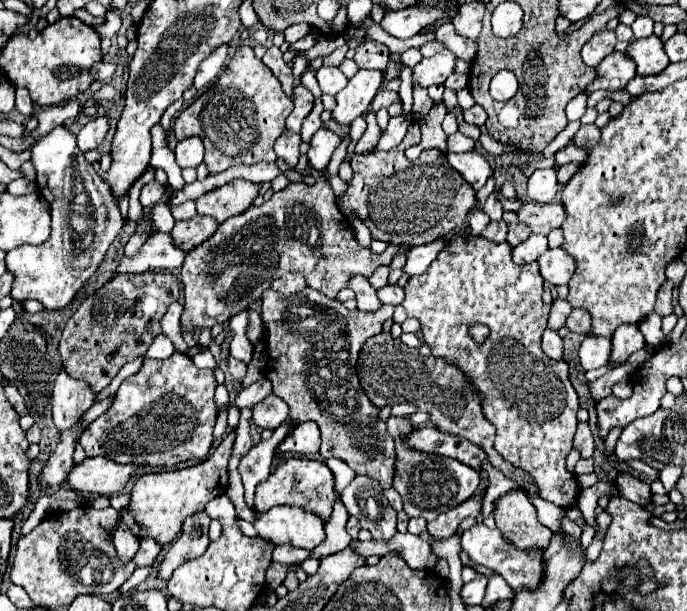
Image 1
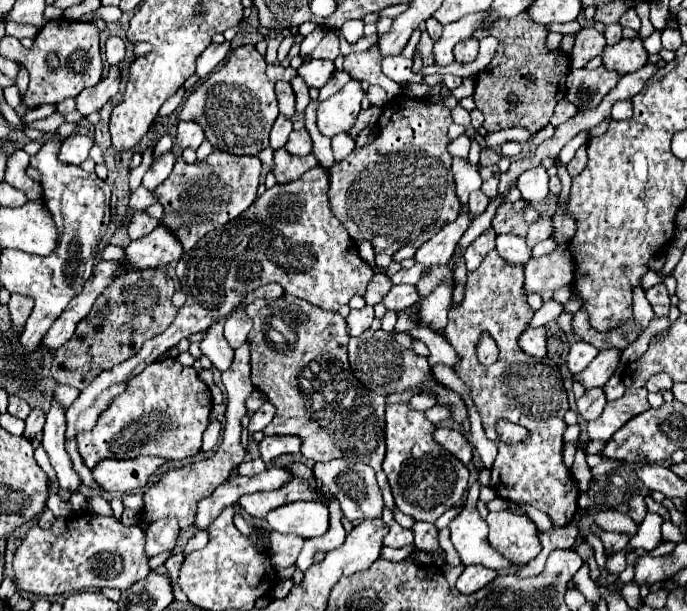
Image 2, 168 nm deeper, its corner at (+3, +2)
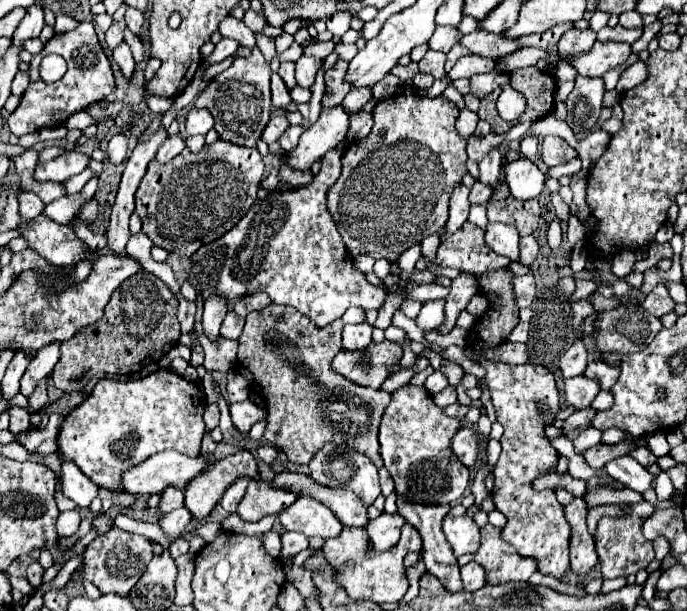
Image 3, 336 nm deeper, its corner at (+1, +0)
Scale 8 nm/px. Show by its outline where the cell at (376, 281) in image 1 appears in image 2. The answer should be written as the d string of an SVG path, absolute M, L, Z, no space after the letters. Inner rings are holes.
M374 274L374 278L370 280L370 284L366 288L366 294L364 294L366 304L372 304L372 306L378 304L382 300L382 296L390 290L390 286L392 286L392 280L386 274Z

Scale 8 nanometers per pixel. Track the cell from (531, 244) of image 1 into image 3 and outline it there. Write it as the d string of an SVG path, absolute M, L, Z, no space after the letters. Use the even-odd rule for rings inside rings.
M488 224L484 228L484 242L486 246L496 252L496 254L502 254L502 256L508 256L512 262L518 260L518 232L514 226L510 224Z

